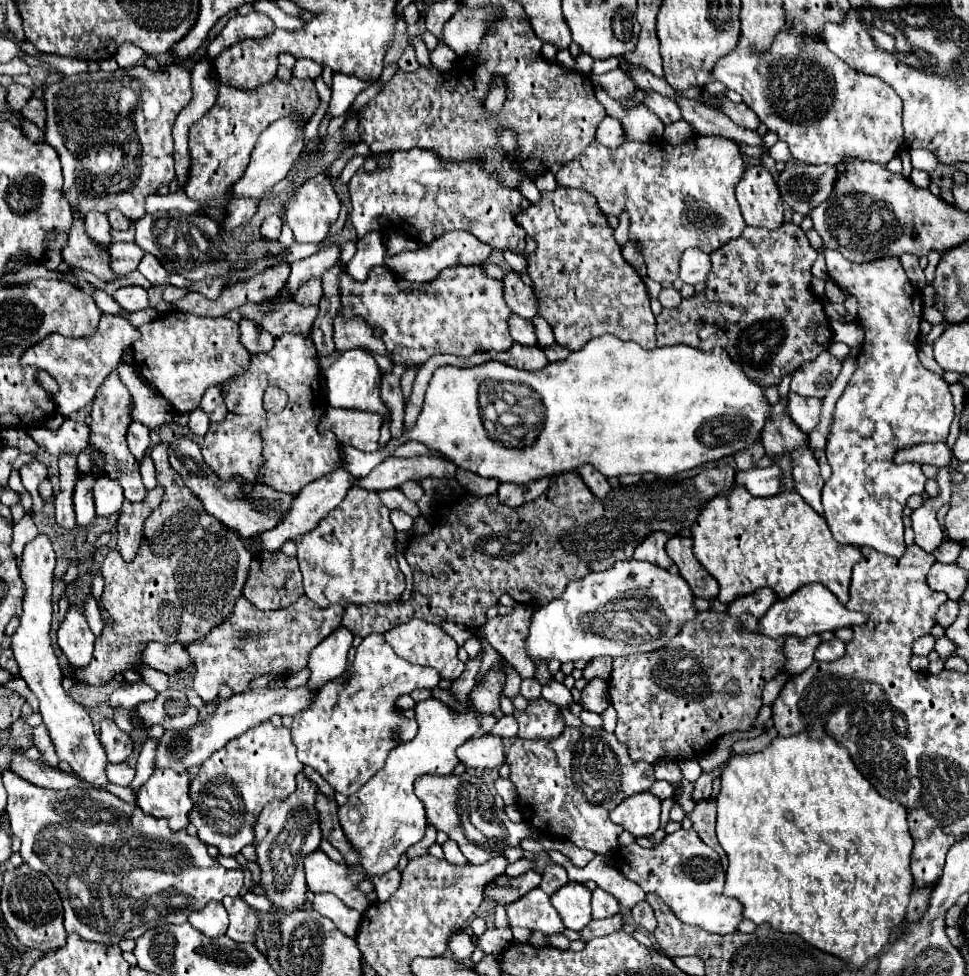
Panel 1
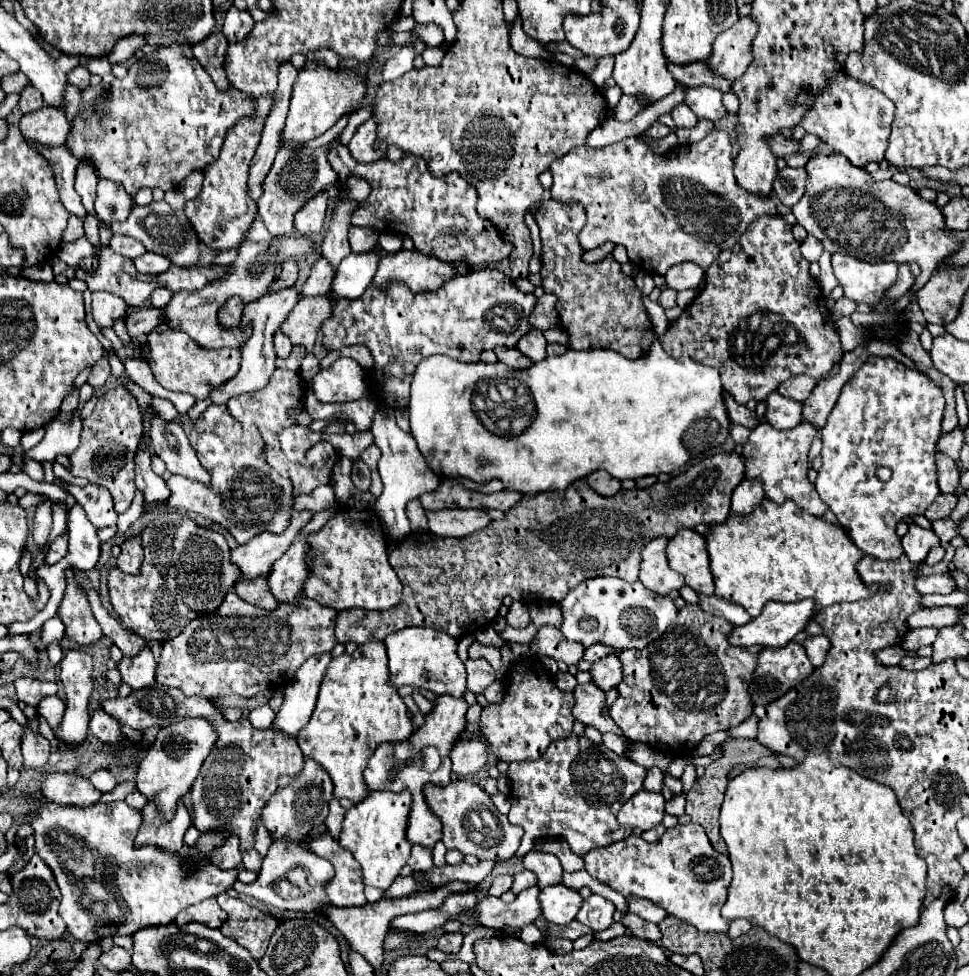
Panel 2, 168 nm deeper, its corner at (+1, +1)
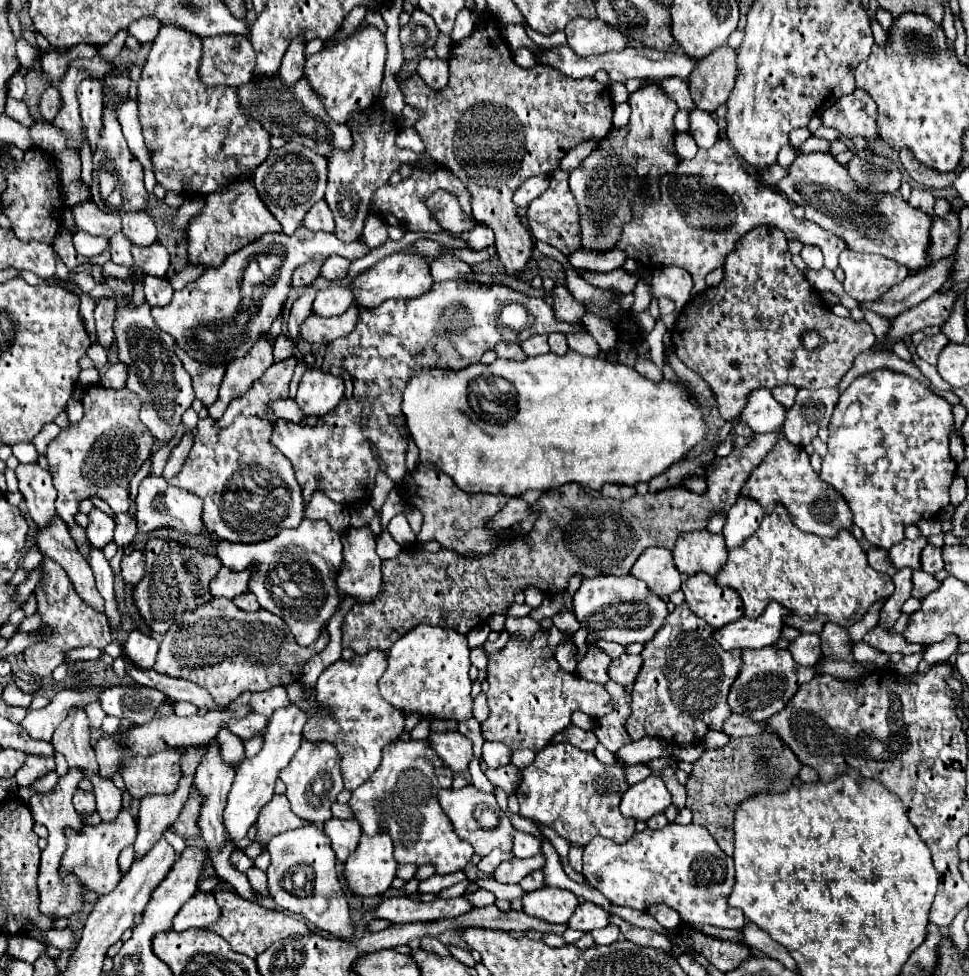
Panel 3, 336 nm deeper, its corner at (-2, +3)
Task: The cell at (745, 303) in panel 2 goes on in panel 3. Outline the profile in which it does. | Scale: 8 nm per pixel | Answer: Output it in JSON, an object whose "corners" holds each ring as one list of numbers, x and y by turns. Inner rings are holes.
{"corners":[[768,225,754,227,752,233,744,235,744,239,736,243,736,251,732,251,732,255,728,255,728,259,724,261,724,279,720,281,720,285,710,287,702,295,696,295,692,299,694,301,684,307,676,321,676,327,672,331,672,345,678,359,688,369,696,371,712,387,720,407,720,415,726,421,738,417,748,395,760,387,836,387,852,367,854,357,864,349,876,345,872,327,866,321,856,323,850,317,842,319,830,311,820,293,792,263,792,253,788,249,788,239,784,239,784,233],[806,331,816,331,820,335,820,345,812,351,808,351,802,341,802,335]]}

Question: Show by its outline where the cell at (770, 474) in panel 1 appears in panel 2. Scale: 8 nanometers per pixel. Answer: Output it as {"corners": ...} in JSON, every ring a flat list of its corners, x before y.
{"corners":[[743,479,731,497,731,513,729,515,749,515,755,507,759,507,763,501,763,491,757,481]]}

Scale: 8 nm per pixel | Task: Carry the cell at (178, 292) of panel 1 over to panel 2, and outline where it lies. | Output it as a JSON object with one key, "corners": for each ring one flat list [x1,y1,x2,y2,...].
{"corners":[[165,287,155,289,155,291,151,293,151,305,153,305,153,307,165,307,171,297,173,297,173,291,169,291,169,289,165,289]]}

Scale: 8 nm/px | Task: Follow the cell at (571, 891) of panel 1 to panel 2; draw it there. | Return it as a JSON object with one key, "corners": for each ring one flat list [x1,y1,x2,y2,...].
{"corners":[[563,883,551,885,539,891,539,905,541,905,541,915,557,925,571,923,577,915,577,909,581,907,583,899,577,891,565,887]]}

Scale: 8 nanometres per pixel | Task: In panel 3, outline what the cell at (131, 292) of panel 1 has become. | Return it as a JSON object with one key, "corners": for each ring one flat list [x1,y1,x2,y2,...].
{"corners":[[100,299,94,311,94,319,96,319,96,331,98,331,98,341,102,347,110,349,112,341,114,341,114,331,112,331,112,323,114,323,114,315,116,315,116,301,114,299]]}

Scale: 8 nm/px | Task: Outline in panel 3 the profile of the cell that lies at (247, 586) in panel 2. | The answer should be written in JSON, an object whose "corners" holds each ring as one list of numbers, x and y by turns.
{"corners":[[242,593,240,597,234,599,234,603,244,611,258,611,260,609,260,605,256,603,256,595,252,595,252,593]]}

